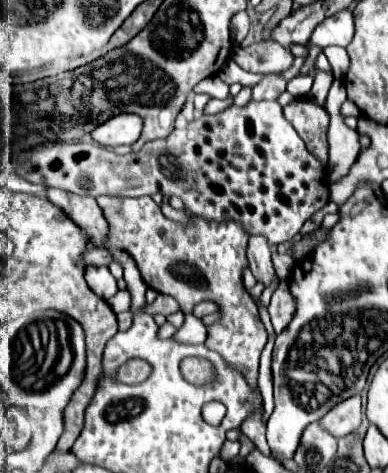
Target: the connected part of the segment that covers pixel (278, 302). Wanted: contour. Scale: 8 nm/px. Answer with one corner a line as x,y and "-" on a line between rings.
282,281
280,287
274,291
272,301
268,307
270,320
274,332
279,335
292,320
296,311
296,302
292,299
292,295
288,295
288,287

